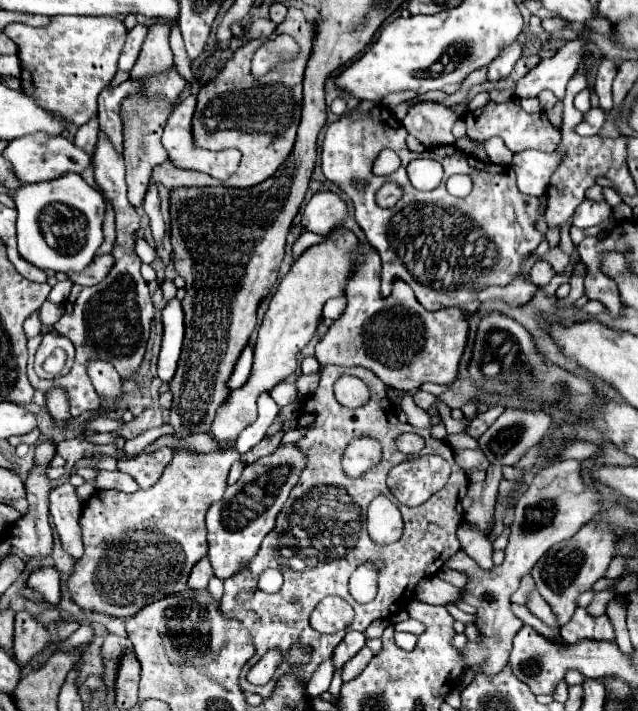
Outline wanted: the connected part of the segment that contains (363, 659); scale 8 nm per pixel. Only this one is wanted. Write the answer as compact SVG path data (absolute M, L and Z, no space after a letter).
M363 647L349 663L345 663L345 667L343 667L343 681L351 681L353 677L357 677L365 667L367 667L367 663L373 659L373 651L369 649L369 647Z

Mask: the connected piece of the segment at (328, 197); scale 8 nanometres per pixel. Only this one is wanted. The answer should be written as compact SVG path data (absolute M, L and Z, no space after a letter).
M331 191L315 193L303 209L301 225L317 235L327 235L331 229L343 223L347 215L347 205Z

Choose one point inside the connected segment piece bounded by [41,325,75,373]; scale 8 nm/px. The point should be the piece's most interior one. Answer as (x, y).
(50, 339)

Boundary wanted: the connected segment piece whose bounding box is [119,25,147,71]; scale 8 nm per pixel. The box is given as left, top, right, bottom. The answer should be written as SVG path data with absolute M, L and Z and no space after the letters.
M135 25L127 33L127 39L125 39L125 45L123 45L123 51L121 51L121 57L119 57L119 69L121 71L131 71L131 67L135 65L135 61L139 57L139 51L141 51L145 37L147 37L145 25Z

